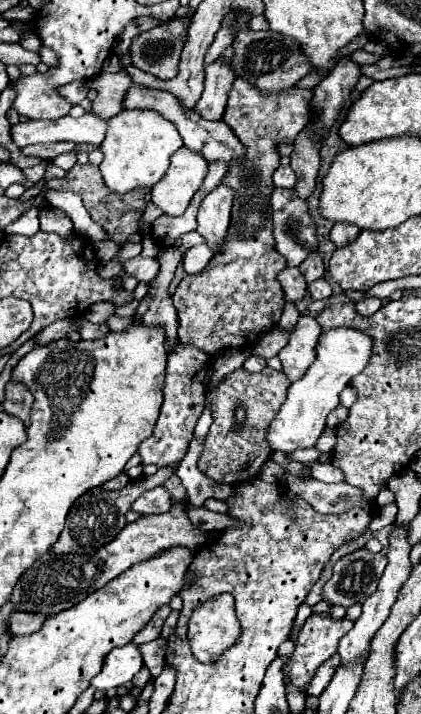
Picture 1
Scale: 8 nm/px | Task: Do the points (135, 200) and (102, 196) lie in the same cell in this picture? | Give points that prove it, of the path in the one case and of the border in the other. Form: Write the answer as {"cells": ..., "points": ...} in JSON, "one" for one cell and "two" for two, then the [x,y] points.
{"cells":"one","points":[[116,204]]}

